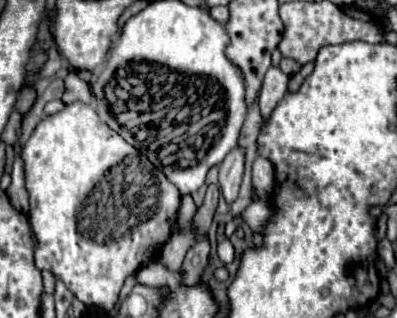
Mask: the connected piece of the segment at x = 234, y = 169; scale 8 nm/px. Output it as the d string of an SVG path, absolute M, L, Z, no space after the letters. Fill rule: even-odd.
M235 148L225 156L225 160L219 166L221 196L229 204L233 204L237 200L239 186L241 186L241 176L243 176L243 152L241 152L241 148Z

